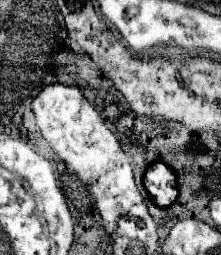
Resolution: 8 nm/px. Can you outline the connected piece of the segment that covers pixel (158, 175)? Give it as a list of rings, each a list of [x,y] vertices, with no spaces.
[[[162,161],[152,163],[144,173],[144,187],[150,193],[150,199],[158,207],[168,207],[178,197],[178,185],[174,171]]]

